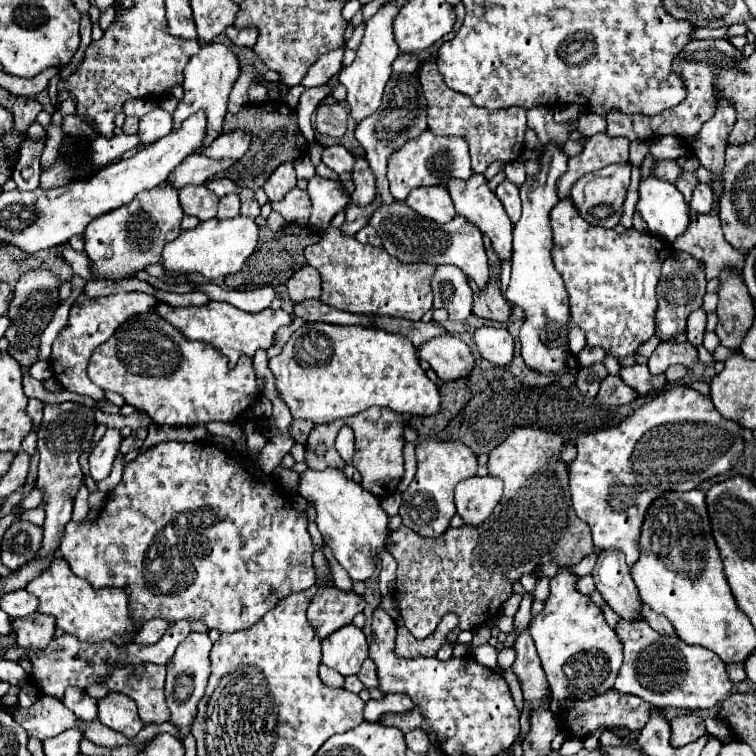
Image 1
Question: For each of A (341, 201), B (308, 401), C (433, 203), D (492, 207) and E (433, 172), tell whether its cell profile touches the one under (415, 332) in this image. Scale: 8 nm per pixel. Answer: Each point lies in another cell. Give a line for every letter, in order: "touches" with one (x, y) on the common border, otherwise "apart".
A: apart
B: touches (397, 334)
C: apart
D: apart
E: apart

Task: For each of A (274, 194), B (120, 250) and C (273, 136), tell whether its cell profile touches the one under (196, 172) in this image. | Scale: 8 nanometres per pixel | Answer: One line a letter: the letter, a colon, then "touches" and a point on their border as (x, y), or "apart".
A: apart
B: touches (171, 186)
C: touches (226, 168)

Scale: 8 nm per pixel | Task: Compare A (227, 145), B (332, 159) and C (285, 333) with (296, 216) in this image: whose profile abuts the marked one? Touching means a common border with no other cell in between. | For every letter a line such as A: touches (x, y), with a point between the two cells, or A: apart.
A: apart
B: apart
C: apart

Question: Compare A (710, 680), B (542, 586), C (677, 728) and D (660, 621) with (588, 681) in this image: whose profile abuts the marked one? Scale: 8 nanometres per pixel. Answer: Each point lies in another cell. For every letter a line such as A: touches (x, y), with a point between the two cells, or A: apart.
A: touches (623, 654)
B: touches (549, 589)
C: apart
D: apart

